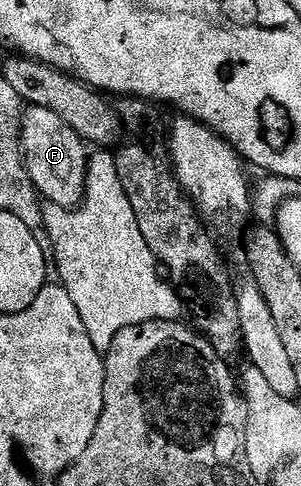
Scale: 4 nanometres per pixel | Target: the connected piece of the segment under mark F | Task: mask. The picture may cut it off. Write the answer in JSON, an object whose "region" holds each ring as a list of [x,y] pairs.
{"region":[[[33,105],[23,110],[19,144],[23,147],[23,162],[27,165],[35,192],[40,198],[62,209],[78,208],[86,195],[89,149],[77,131],[73,131],[65,119],[53,115],[53,111]]]}

